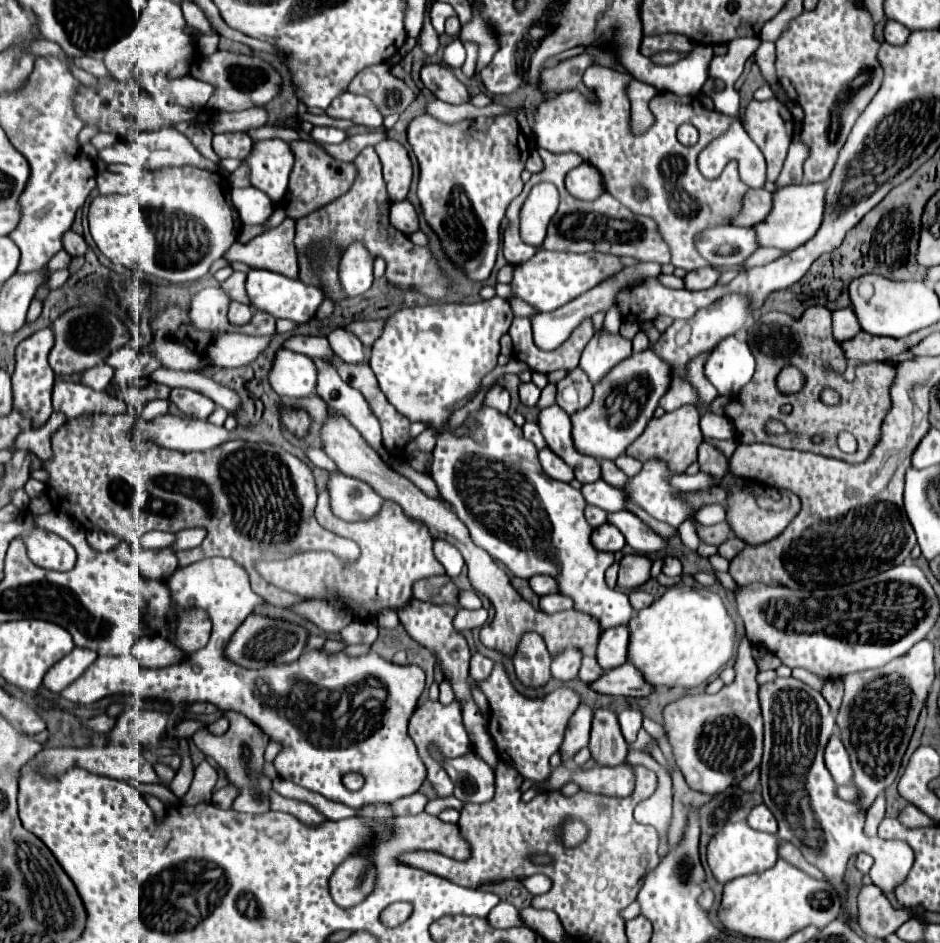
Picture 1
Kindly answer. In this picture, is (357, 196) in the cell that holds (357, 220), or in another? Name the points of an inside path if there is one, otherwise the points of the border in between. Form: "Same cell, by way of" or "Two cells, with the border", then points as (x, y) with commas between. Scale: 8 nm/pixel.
Same cell, by way of (357, 208)

